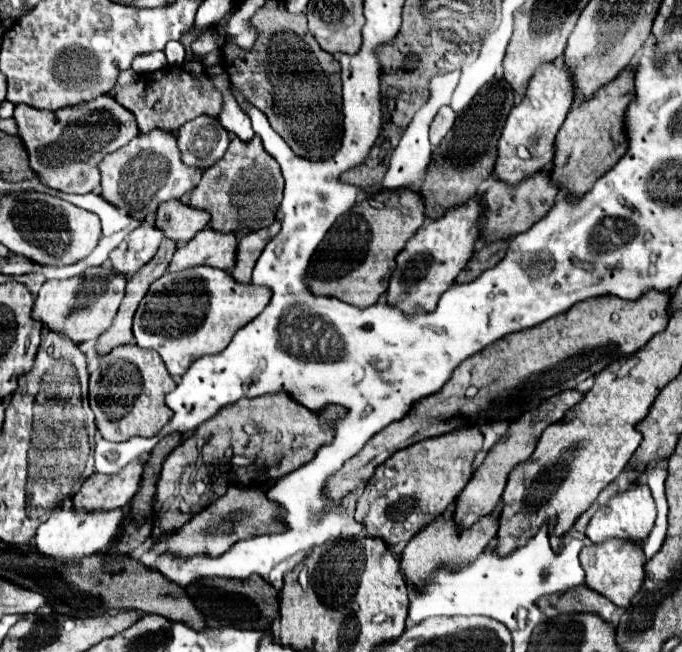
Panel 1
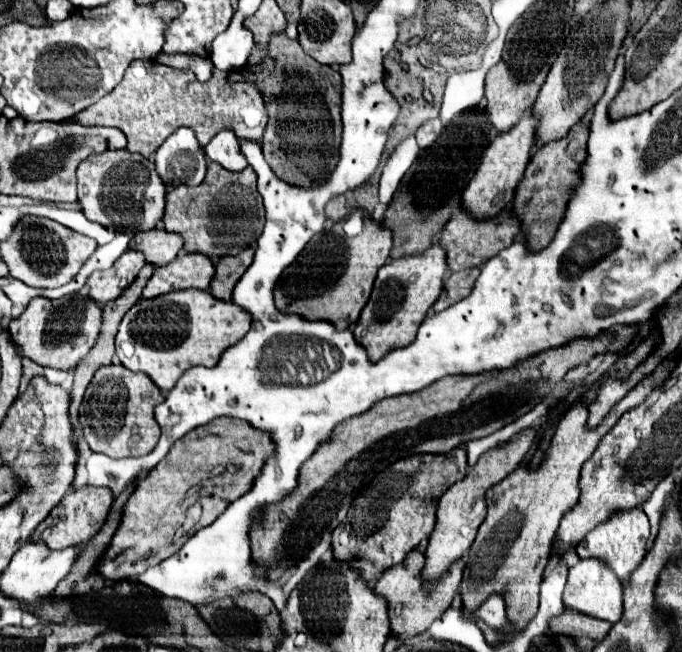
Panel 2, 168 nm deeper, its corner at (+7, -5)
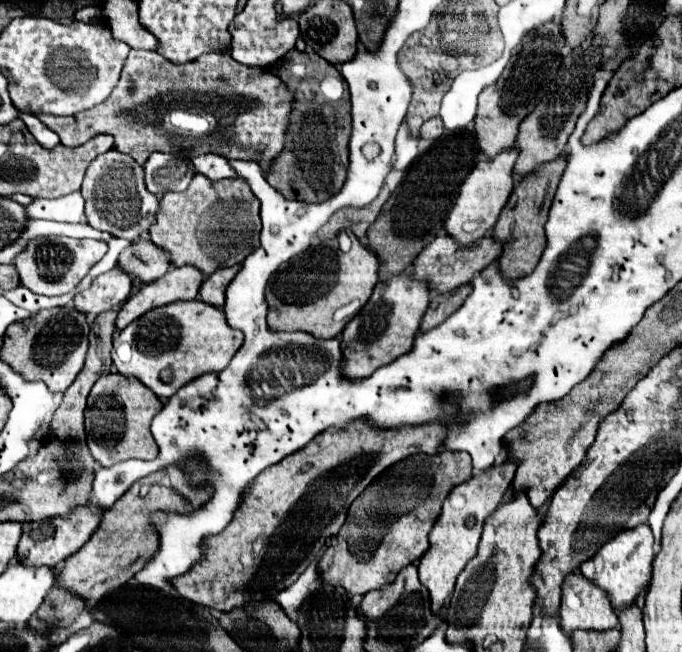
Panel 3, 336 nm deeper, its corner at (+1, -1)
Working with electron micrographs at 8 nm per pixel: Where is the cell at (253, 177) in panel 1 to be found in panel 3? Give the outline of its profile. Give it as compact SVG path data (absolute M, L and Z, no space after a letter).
M197 175L185 191L165 193L155 215L157 223L149 229L149 239L153 245L167 249L171 265L195 265L201 273L211 275L219 267L233 267L245 261L245 257L259 247L259 233L253 231L245 205L227 201L227 197L243 197L243 201L255 197L245 181L223 179L219 183L207 183L211 181Z

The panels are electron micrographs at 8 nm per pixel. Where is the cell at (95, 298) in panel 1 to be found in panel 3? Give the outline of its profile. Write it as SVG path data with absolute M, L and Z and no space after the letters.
M73 307L47 309L21 323L7 327L1 347L1 361L15 369L25 381L43 381L51 393L63 393L83 367L89 343L87 317Z

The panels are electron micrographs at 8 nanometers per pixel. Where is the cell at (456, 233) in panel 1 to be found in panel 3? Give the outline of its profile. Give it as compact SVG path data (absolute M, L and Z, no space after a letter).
M409 273L391 277L387 281L379 281L375 291L361 313L357 313L347 329L341 333L341 375L345 379L363 379L371 375L375 369L389 365L399 355L411 351L413 337L419 329L419 321L429 305L429 289L427 283L415 281Z

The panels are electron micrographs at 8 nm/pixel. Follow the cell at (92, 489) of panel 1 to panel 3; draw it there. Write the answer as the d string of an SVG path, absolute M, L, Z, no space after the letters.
M85 505L85 507L77 507L67 519L53 519L49 523L43 521L43 523L35 525L35 529L31 529L27 525L27 527L23 527L23 535L17 545L17 557L19 557L19 561L23 561L23 565L57 567L63 559L67 559L69 555L73 555L75 551L79 551L85 545L85 541L97 529L99 519L101 519L101 509L97 509L95 505Z

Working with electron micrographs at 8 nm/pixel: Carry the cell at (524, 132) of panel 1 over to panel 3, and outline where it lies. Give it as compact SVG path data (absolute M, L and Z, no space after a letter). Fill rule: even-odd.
M509 149L505 153L499 153L491 161L481 161L469 173L469 177L465 179L465 183L459 189L459 197L457 197L447 221L445 221L445 231L449 237L453 237L453 241L467 247L467 245L483 239L485 235L489 235L489 231L497 223L497 217L513 191L513 165L517 161L517 155L519 155L517 149ZM459 225L463 225L463 227L459 227Z

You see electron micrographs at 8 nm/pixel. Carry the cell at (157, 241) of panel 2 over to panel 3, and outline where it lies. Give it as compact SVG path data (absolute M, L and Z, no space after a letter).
M149 239L131 243L123 253L119 255L119 269L123 269L131 279L137 279L141 283L151 283L167 273L169 257L163 249L151 245Z

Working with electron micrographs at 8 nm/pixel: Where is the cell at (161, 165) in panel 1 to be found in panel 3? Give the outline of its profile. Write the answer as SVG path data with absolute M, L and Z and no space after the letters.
M113 149L95 157L89 165L83 179L83 199L85 217L93 229L127 241L137 241L141 233L149 231L149 227L155 223L155 211L159 209L157 197L145 189L143 167L135 165L129 155Z

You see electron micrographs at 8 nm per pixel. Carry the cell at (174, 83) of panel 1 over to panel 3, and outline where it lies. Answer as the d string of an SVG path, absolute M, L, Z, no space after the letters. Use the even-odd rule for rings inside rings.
M131 49L121 79L103 105L95 105L71 117L41 113L35 113L35 117L55 131L67 147L79 147L101 133L113 135L113 149L131 155L139 165L155 151L185 159L203 153L219 153L221 157L257 161L263 165L271 163L283 151L293 101L293 93L273 71L239 65L229 53L207 53L197 61L175 65L155 51ZM131 85L135 85L135 91L129 91ZM183 103L199 103L199 115L209 121L207 133L197 135L171 125L169 113L175 107L183 107Z

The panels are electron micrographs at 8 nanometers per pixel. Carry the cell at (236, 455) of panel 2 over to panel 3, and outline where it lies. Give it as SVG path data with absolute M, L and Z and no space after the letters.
M167 467L157 475L157 479L157 483L149 483L145 489L141 481L135 481L135 485L131 485L131 489L109 511L103 513L103 519L91 539L77 553L65 559L55 585L81 597L87 609L93 609L113 589L125 585L155 553L157 535L149 525L153 511L163 509L181 513L187 511L189 503L191 509L195 509L207 499L207 493L189 487L187 477L179 467Z

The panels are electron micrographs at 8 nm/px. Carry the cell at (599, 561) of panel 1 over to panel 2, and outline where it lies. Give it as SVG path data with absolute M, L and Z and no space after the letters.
M581 559L577 565L569 569L567 587L563 593L565 607L577 609L585 615L593 615L597 619L605 619L609 623L617 623L621 619L621 599L623 599L623 581L605 565L605 561L597 559Z

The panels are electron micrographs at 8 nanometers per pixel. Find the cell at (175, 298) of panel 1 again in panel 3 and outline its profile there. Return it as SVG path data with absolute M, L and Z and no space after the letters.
M193 299L193 301L179 301L179 303L159 307L159 309L151 309L143 317L135 319L113 339L111 359L113 359L115 373L127 375L127 377L137 377L159 399L169 399L175 391L179 391L189 381L193 381L205 373L223 371L229 365L229 361L233 359L233 355L237 353L237 349L241 347L241 343L243 343L243 333L235 331L227 325L221 309L215 309L213 305Z

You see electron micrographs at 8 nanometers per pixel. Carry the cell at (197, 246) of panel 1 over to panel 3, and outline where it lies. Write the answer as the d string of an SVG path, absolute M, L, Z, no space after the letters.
M171 267L159 281L153 281L149 285L143 285L135 295L127 299L127 303L121 307L115 329L125 329L135 317L141 317L147 313L147 309L155 309L159 305L169 305L175 301L189 301L195 299L199 293L203 273L195 267Z

